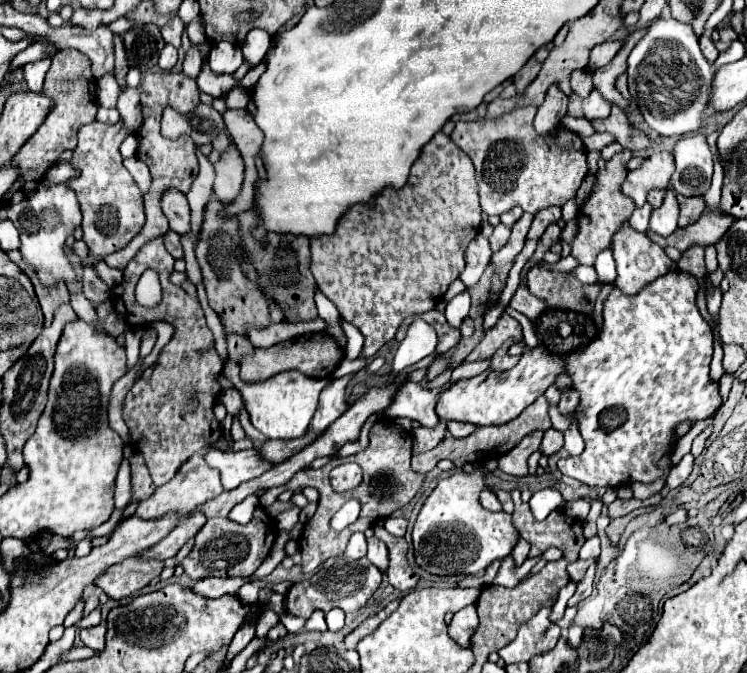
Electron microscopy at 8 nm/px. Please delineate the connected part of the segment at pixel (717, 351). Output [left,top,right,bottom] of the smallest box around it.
[710,339,722,381]

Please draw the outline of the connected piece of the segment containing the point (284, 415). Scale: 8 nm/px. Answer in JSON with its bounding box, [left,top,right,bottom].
[224,359,326,439]

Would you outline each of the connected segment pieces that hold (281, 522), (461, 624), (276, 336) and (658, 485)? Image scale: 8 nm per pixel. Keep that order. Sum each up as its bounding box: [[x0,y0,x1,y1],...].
[[276,505,300,529],[448,605,478,647],[246,317,325,347],[631,479,665,500]]

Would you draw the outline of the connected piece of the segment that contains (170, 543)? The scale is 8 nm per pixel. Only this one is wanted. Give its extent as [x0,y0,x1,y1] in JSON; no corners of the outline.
[136,453,224,561]

